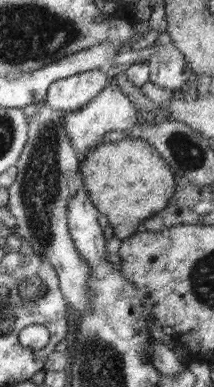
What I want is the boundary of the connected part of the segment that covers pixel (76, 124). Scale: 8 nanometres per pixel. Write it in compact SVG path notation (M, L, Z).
M114 77L110 79L107 87L88 104L85 104L76 112L65 113L62 123L66 125L64 129L66 129L66 135L68 135L72 148L75 148L76 152L81 155L87 153L92 146L101 145L106 133L126 132L126 130L132 130L135 126L138 126L140 124L138 122L139 111L139 108L128 99L128 95L120 91Z

